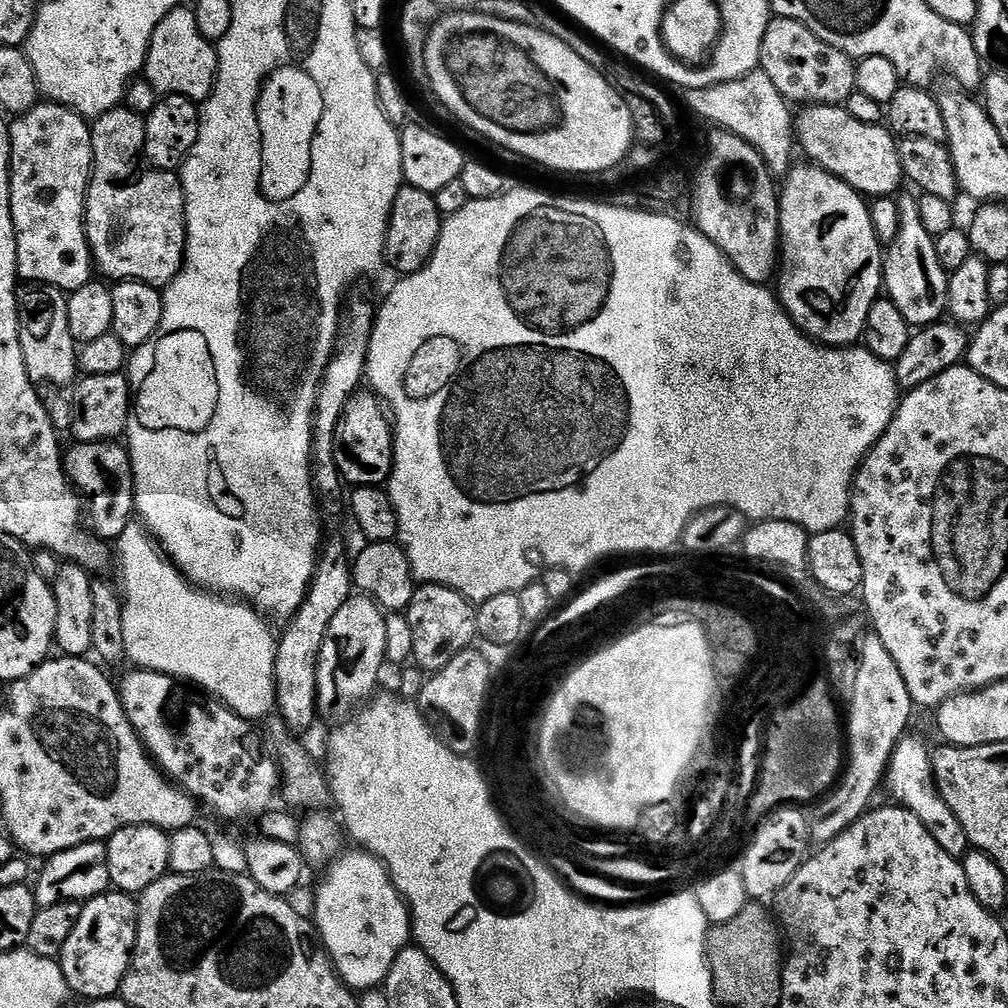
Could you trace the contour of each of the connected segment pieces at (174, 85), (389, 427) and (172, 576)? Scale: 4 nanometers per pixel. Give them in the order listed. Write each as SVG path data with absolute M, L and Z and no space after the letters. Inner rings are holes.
M181 6L158 22L148 43L142 76L160 96L185 96L203 102L212 95L219 69L216 44L204 37L202 30L198 30L195 11L191 7Z
M371 390L356 391L344 407L338 432L336 468L340 471L341 481L357 488L387 485L394 463L394 424L384 401ZM352 456L356 460L352 460Z
M132 522L128 529L121 534L118 539L120 552L118 548L118 568L120 564L120 576L122 578L122 632L124 634L125 657L128 662L132 662L135 667L145 671L160 672L169 675L175 679L182 680L182 677L196 684L203 693L210 695L213 699L219 700L221 704L238 713L241 719L249 722L264 720L270 716L277 707L276 703L276 649L278 640L276 634L273 634L268 626L269 621L255 608L247 603L224 599L219 595L210 593L205 589L199 589L191 581L188 581L178 568L168 559L167 555L158 547L157 541L139 523Z

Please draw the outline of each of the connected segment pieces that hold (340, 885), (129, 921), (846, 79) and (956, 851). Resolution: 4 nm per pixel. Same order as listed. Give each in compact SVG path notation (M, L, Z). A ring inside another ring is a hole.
M345 851L337 856L331 864L327 865L325 872L328 873L321 878L320 885L315 885L314 928L318 933L318 940L320 932L319 943L323 951L327 952L328 959L332 961L332 967L336 969L341 980L357 993L364 994L369 990L379 989L383 985L394 958L398 958L403 948L409 947L413 939L412 917L404 897L388 877L388 871L384 869L383 862L369 852L355 851ZM344 964L357 964L360 969L357 972L351 972Z
M109 890L102 896L95 896L81 907L78 922L74 930L70 930L70 938L66 938L66 946L62 946L58 957L61 972L72 994L85 996L85 1001L91 1002L111 1000L119 993L132 961L132 951L136 948L137 919L137 901L129 893L119 890Z
M772 18L761 46L759 67L770 76L778 93L793 105L811 106L813 104L843 105L857 91L856 65L853 57L842 50L834 50L818 34L811 32L793 20Z
M912 734L905 735L897 747L893 750L892 760L888 764L886 784L892 787L892 792L897 796L903 807L913 812L921 822L930 830L930 834L946 850L946 854L957 858L963 857L969 851L970 845L966 838L966 830L954 818L950 806L941 798L936 789L936 783L932 775L932 756L930 748L920 740L915 740Z

